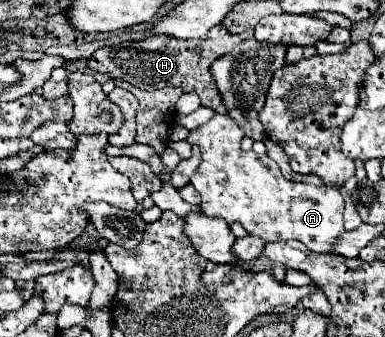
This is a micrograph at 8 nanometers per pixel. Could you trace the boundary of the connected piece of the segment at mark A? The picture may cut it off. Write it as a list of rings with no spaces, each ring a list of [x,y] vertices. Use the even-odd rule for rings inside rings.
[[[214,115],[208,123],[194,129],[188,135],[188,143],[196,143],[202,151],[202,163],[192,175],[192,185],[202,197],[200,209],[208,217],[222,217],[226,223],[240,223],[250,235],[258,235],[264,241],[302,241],[310,251],[330,253],[332,243],[344,233],[344,197],[334,187],[314,187],[306,183],[286,181],[280,167],[268,155],[256,155],[254,151],[242,151],[240,141],[244,133],[228,115]]]

